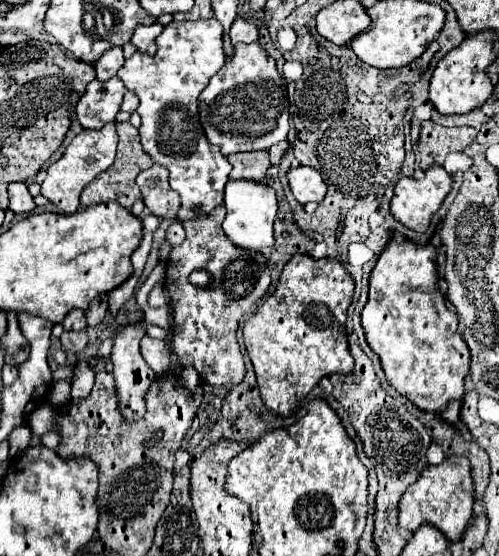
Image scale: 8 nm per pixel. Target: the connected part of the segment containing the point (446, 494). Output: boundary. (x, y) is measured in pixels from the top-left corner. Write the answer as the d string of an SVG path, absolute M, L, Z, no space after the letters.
M450 456L438 466L426 466L418 480L408 486L400 500L400 526L408 530L416 530L422 522L430 522L438 526L438 530L450 540L460 540L462 532L466 530L468 520L472 518L472 504L474 504L474 480L470 460L464 456Z

